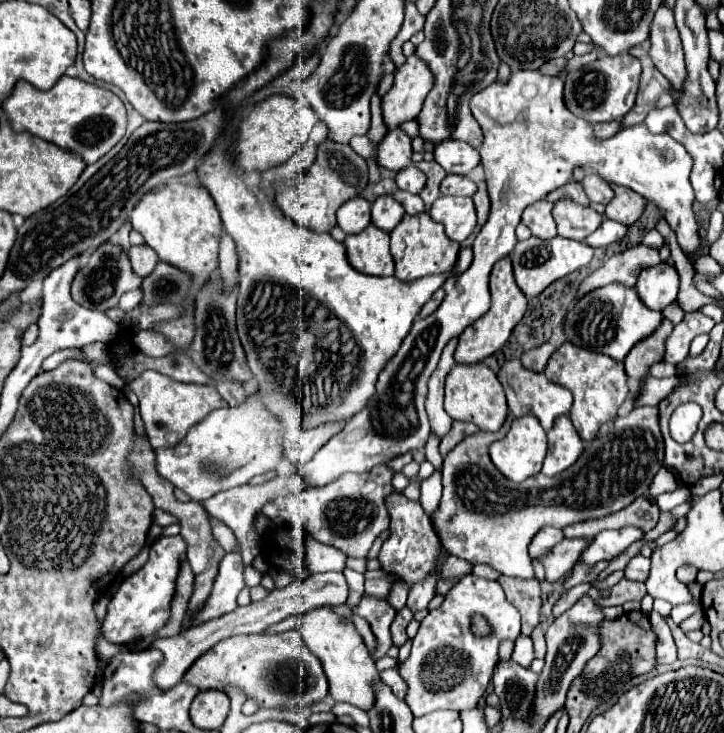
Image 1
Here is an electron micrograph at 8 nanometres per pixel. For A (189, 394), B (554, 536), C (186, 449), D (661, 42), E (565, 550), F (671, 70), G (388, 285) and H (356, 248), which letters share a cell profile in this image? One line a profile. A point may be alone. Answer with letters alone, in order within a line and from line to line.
A
B
C
D F
E
G
H

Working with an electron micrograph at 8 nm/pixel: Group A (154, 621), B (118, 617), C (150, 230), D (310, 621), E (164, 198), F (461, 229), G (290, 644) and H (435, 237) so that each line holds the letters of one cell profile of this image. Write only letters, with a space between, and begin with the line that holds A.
A B
C E
D
F
G
H

